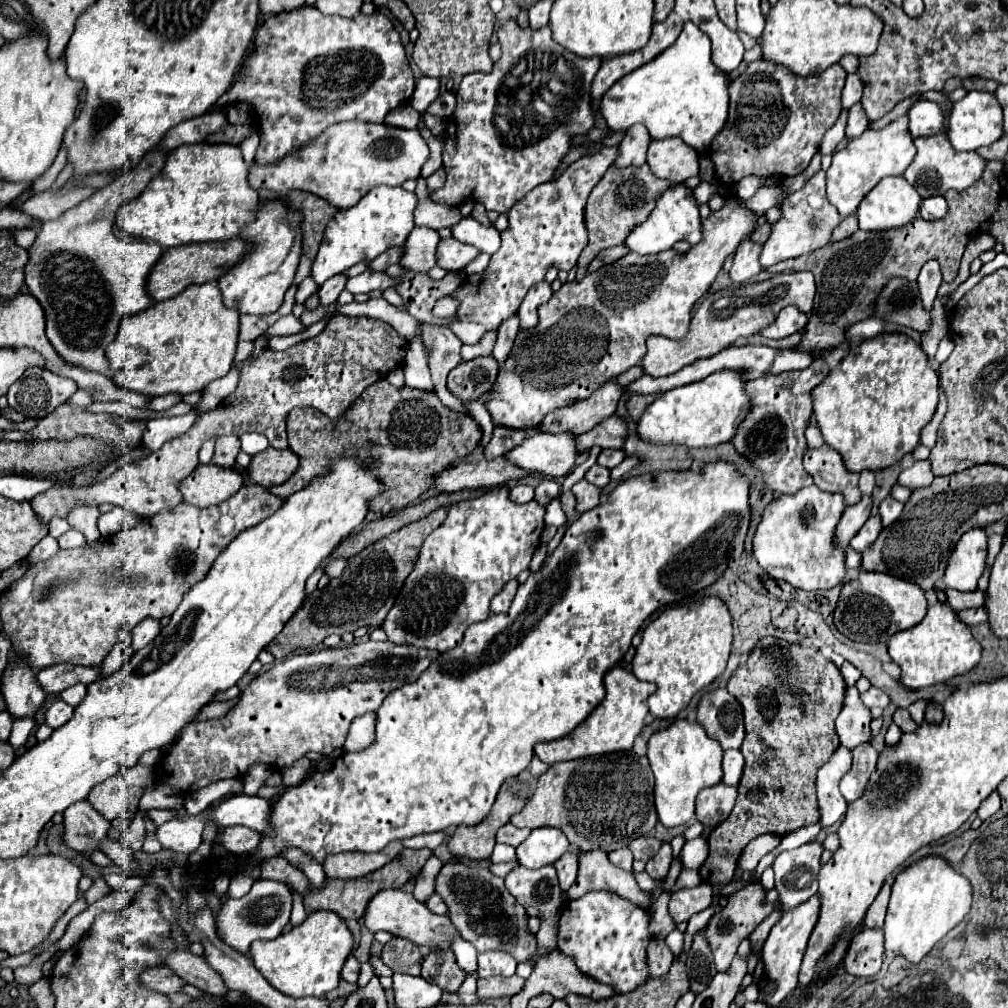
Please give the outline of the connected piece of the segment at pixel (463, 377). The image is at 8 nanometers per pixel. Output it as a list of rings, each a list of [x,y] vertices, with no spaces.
[[[476,357],[474,361],[462,361],[448,375],[448,389],[460,401],[476,401],[486,395],[498,375],[498,363],[494,357]]]

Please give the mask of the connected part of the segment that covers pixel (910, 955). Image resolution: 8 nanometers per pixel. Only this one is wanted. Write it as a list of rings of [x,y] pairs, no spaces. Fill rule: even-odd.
[[[928,855],[916,865],[906,867],[896,875],[892,885],[890,905],[884,921],[884,945],[888,953],[904,955],[910,963],[920,961],[930,949],[956,927],[970,911],[972,885],[948,861],[938,855]]]

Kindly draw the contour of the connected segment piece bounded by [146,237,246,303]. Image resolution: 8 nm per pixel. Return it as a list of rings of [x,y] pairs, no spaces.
[[[238,237],[220,243],[198,243],[198,245],[182,245],[182,247],[166,249],[158,259],[158,263],[152,267],[152,271],[148,273],[146,291],[154,303],[176,297],[192,283],[206,283],[218,279],[244,255],[244,251],[246,251],[246,243]]]

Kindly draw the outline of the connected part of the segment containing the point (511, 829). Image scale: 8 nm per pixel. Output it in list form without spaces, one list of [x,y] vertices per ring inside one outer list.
[[[506,823],[506,825],[502,825],[502,827],[498,829],[496,841],[498,841],[498,843],[508,843],[508,845],[516,847],[518,843],[522,843],[522,839],[528,837],[528,833],[530,833],[528,829],[518,829],[518,827],[514,827],[512,823]]]

